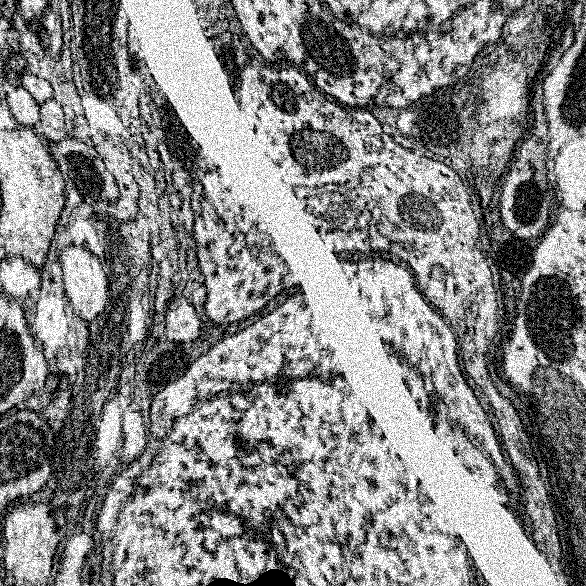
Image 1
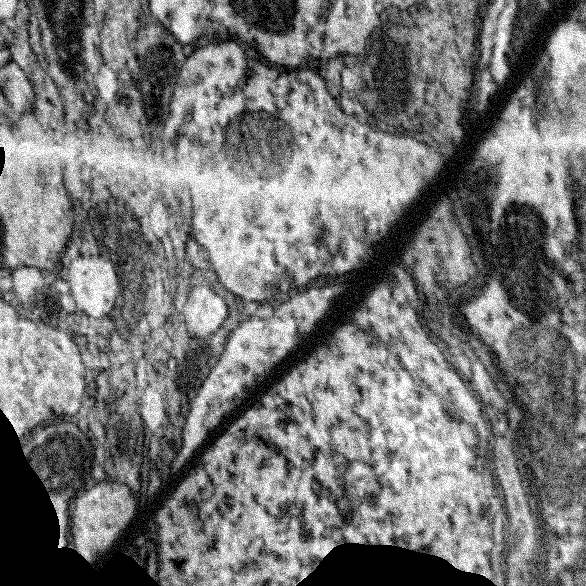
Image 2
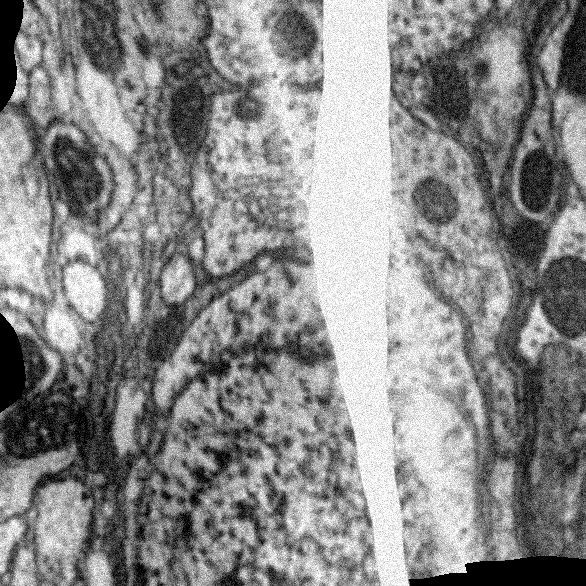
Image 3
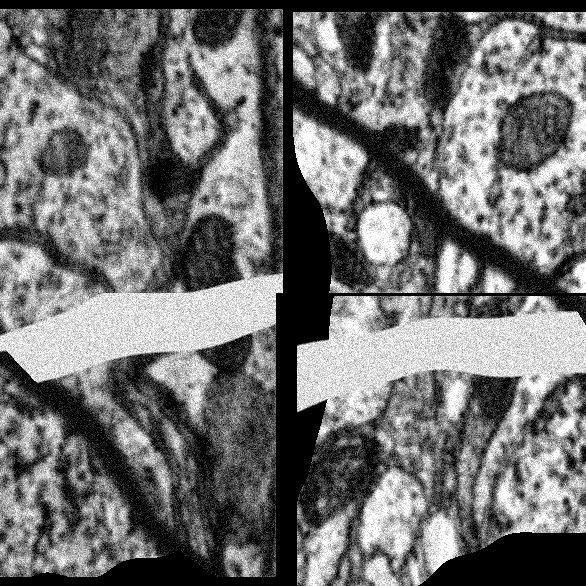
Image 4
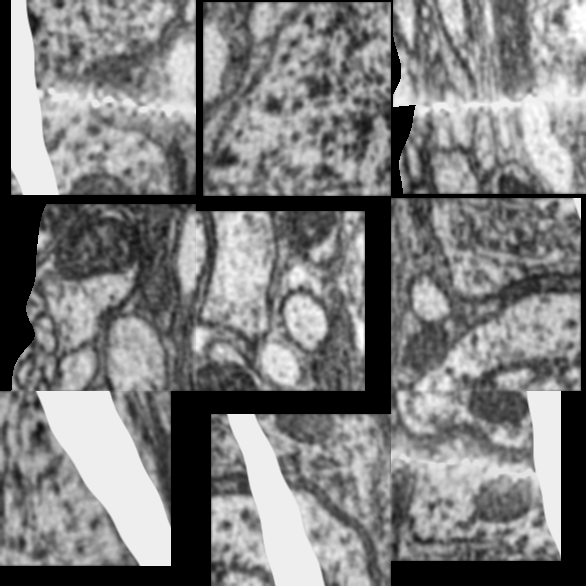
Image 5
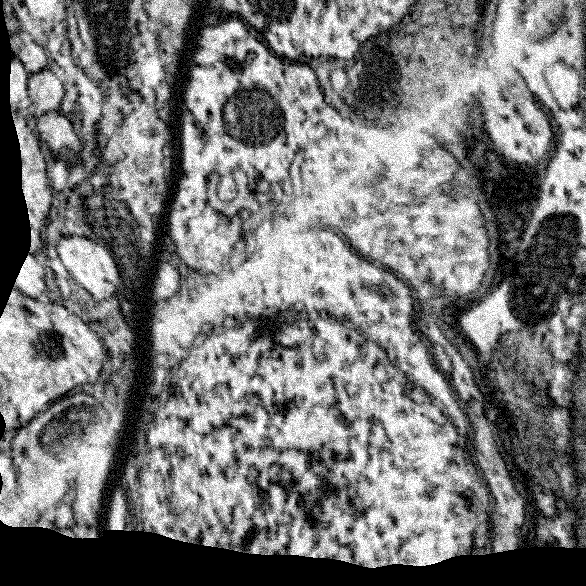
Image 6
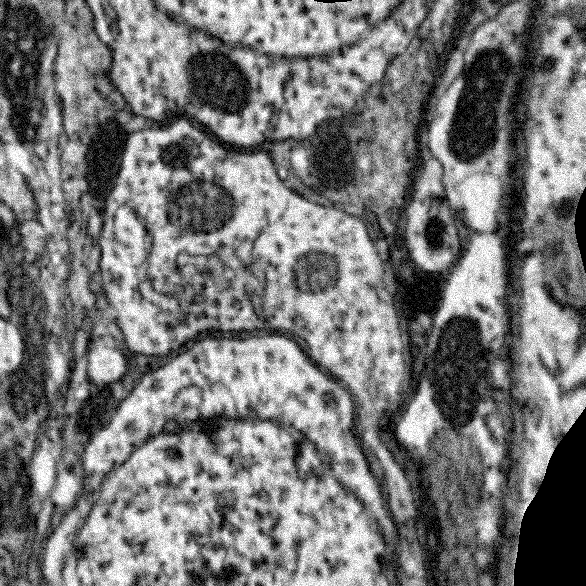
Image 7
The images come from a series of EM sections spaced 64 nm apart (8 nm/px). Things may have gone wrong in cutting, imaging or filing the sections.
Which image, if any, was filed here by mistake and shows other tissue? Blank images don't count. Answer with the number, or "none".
none

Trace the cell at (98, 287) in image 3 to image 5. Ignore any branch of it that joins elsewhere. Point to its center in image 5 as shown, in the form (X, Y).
(307, 322)

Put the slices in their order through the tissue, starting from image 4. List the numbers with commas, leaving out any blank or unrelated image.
4, 2, 6, 7, 1, 3, 5

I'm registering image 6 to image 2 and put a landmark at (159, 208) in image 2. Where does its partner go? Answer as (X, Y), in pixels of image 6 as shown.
(156, 194)

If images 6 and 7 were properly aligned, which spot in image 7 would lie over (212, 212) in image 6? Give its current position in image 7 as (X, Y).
(147, 300)

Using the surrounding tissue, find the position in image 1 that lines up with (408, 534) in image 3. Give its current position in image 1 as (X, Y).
(384, 582)

